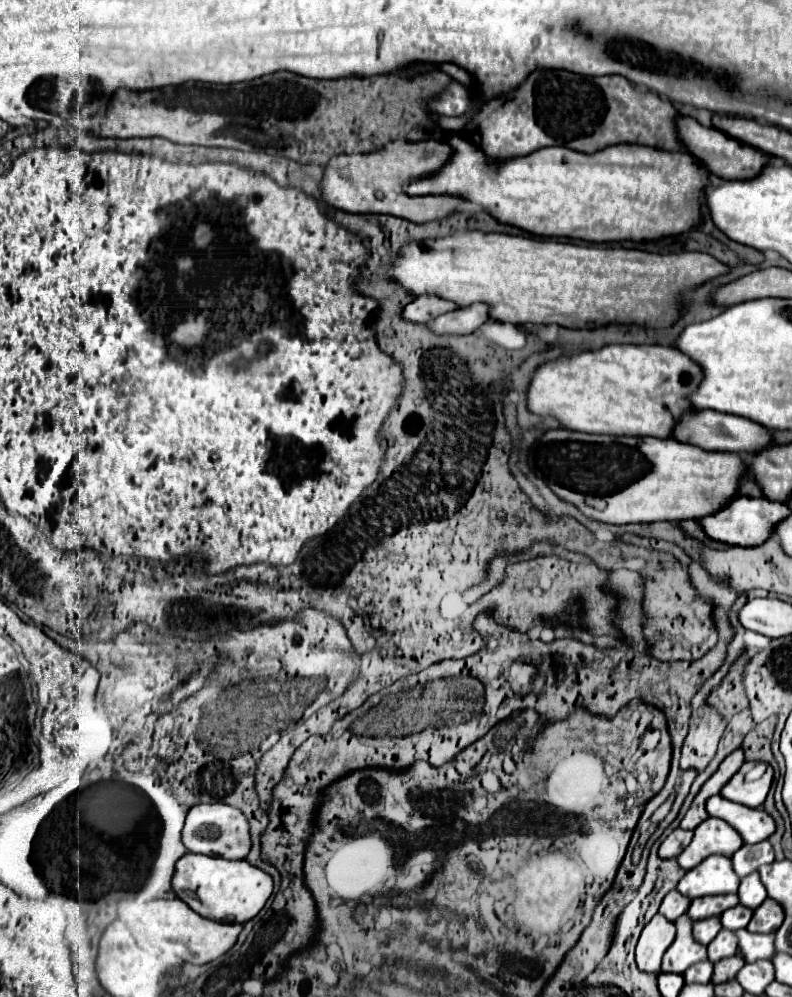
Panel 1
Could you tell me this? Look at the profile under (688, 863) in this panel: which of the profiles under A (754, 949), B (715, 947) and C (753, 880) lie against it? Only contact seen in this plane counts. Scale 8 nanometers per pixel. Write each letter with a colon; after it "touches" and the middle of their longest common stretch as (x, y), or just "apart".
A: apart
B: apart
C: apart

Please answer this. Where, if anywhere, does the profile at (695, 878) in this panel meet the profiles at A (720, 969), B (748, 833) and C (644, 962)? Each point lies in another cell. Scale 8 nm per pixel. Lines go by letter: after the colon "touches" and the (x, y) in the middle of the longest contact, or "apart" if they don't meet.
A: apart
B: apart
C: apart

